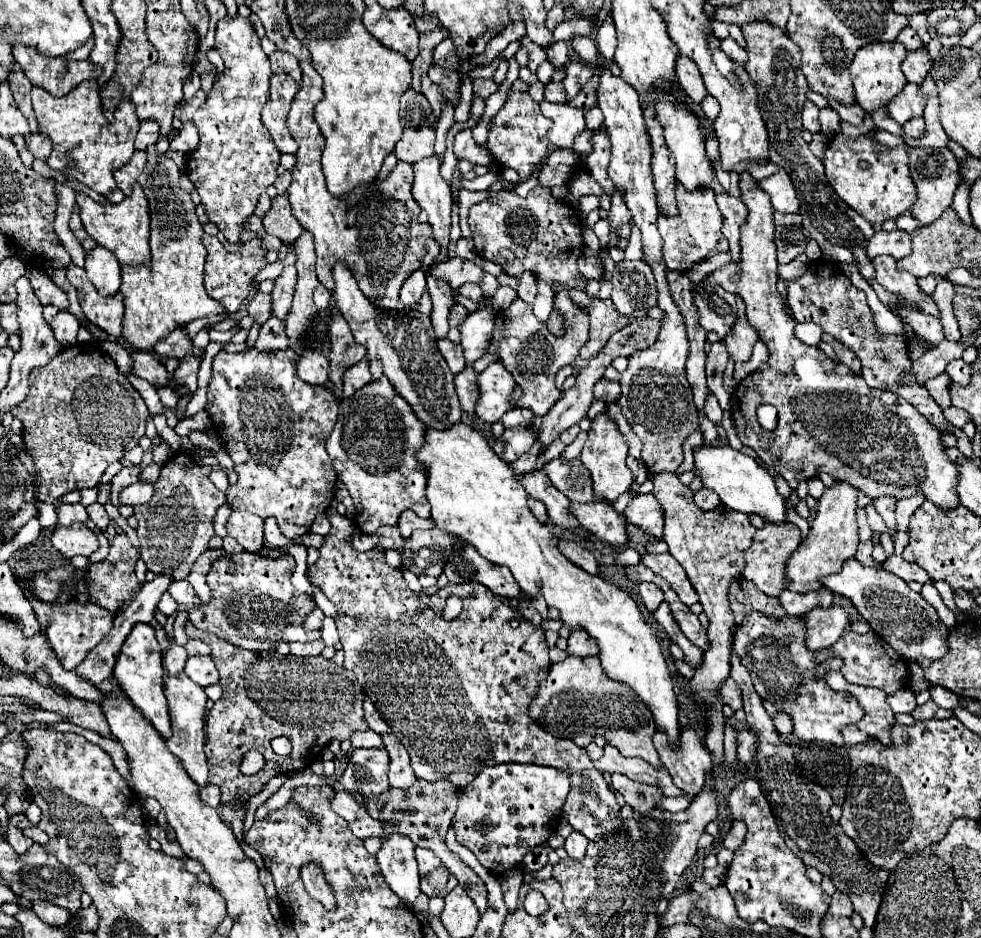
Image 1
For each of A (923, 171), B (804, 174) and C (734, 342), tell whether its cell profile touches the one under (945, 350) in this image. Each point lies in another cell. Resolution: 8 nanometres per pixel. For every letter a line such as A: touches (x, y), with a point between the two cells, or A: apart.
A: apart
B: apart
C: apart

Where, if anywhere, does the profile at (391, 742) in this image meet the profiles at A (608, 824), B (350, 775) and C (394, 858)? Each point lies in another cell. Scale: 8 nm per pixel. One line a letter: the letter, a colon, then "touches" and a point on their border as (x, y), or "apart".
A: touches (406, 751)
B: touches (388, 765)
C: apart

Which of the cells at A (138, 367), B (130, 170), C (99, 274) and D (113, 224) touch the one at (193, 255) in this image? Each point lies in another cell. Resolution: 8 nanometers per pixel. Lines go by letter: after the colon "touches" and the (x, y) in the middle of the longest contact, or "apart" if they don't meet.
A: touches (143, 350)
B: touches (143, 167)
C: touches (120, 278)
D: touches (149, 231)

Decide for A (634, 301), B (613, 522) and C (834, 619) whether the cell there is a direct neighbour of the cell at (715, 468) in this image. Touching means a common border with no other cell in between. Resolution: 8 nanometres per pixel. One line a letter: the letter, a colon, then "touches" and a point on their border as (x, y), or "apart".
A: apart
B: apart
C: apart

